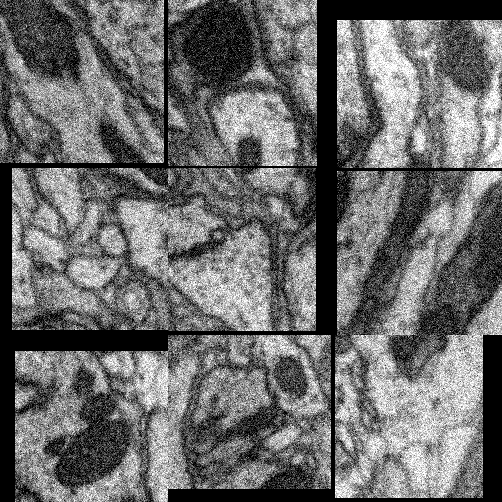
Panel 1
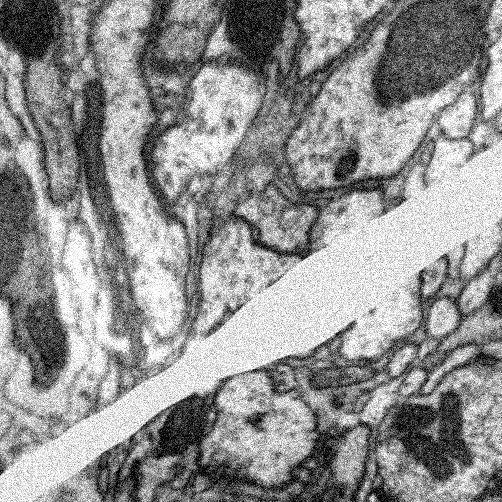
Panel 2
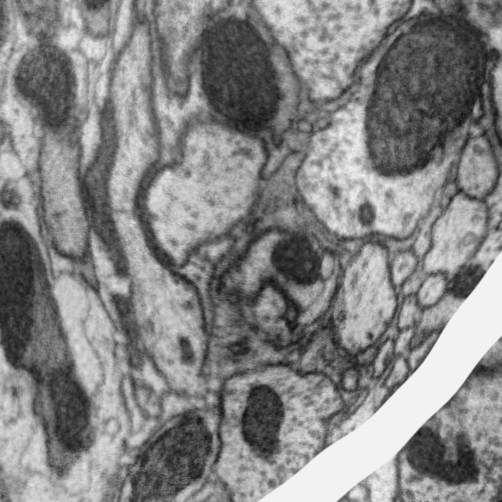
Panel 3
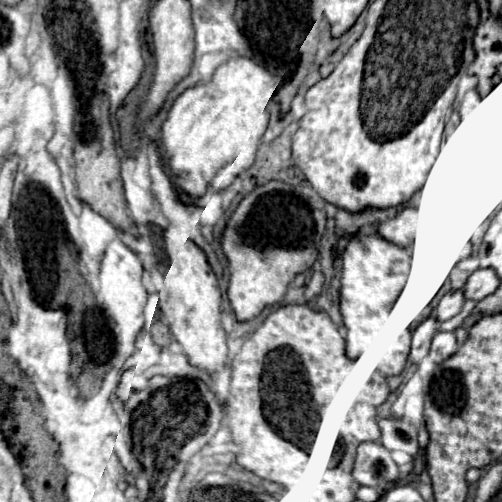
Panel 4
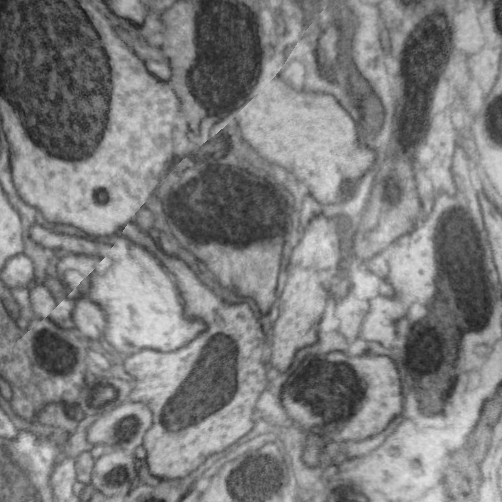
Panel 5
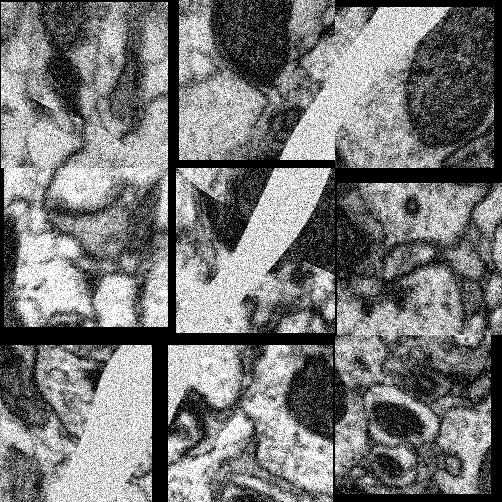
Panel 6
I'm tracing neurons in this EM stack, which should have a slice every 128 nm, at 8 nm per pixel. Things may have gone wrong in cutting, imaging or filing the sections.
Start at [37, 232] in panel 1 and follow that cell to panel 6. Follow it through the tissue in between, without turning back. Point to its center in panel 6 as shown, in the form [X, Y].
[494, 293]

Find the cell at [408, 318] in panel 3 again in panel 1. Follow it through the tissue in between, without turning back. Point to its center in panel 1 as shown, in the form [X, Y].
[98, 273]

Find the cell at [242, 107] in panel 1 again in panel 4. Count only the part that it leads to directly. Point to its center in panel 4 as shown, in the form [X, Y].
[210, 125]

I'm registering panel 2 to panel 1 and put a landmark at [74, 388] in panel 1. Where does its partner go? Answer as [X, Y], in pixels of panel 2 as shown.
[454, 398]

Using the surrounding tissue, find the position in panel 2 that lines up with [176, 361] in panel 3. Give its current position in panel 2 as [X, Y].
[162, 322]

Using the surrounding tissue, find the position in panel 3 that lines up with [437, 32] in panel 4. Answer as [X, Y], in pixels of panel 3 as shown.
[437, 87]

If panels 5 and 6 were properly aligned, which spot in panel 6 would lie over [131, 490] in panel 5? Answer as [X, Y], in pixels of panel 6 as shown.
[375, 484]

